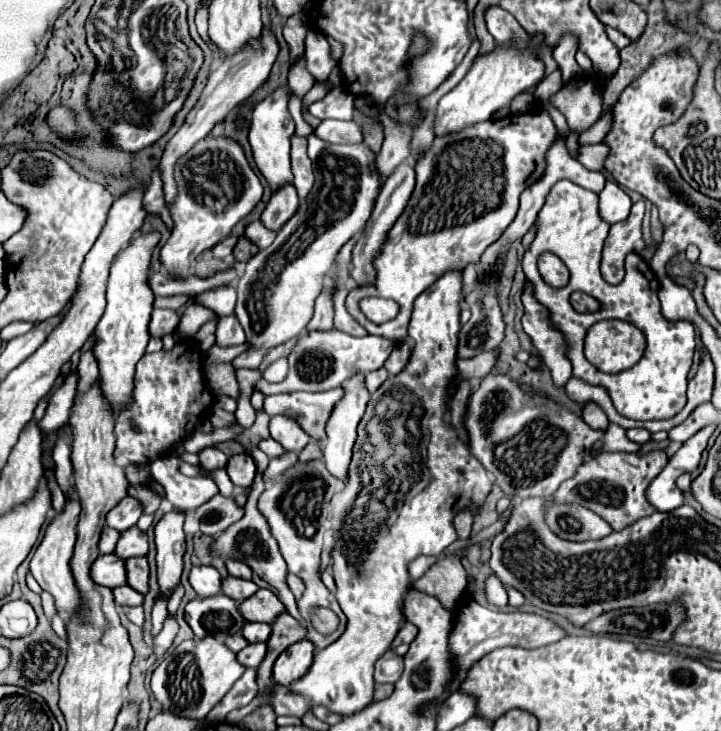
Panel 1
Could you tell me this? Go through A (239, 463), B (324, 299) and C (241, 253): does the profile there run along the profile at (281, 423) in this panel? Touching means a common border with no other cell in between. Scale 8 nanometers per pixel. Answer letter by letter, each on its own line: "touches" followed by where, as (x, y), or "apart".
A: apart
B: apart
C: apart

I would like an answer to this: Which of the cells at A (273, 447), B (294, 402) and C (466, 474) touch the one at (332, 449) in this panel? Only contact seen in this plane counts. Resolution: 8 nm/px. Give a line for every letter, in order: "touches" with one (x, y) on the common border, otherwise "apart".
A: apart
B: touches (332, 411)
C: touches (355, 440)

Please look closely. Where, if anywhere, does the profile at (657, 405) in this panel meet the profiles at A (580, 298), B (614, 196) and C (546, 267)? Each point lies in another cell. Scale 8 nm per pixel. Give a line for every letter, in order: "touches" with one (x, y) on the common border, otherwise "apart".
A: touches (586, 294)
B: touches (600, 213)
C: touches (561, 261)

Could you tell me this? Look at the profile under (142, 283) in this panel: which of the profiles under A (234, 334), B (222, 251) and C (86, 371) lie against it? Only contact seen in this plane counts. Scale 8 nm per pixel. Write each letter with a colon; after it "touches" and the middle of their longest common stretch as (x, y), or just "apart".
A: apart
B: apart
C: touches (96, 360)

